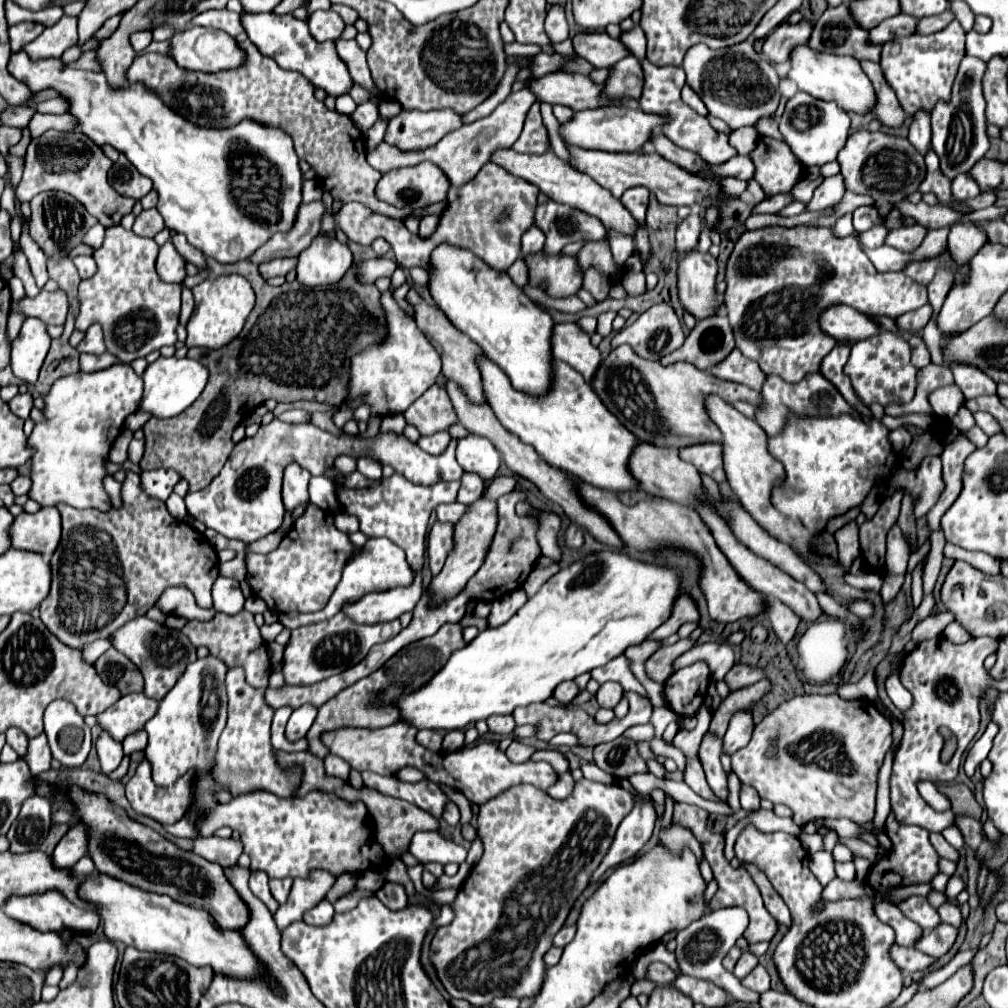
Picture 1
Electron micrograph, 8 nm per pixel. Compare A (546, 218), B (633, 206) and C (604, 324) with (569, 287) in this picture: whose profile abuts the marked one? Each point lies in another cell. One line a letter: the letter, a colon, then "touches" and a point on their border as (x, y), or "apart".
A: touches (549, 255)
B: apart
C: apart

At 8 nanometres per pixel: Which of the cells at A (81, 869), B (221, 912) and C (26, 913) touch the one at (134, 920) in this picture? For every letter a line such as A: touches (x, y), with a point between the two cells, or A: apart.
A: touches (88, 873)
B: touches (170, 896)
C: touches (96, 912)

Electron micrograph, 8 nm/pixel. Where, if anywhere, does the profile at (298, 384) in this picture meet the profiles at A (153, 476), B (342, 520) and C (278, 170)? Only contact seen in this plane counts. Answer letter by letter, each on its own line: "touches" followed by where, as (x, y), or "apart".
A: touches (174, 470)
B: apart
C: touches (226, 263)

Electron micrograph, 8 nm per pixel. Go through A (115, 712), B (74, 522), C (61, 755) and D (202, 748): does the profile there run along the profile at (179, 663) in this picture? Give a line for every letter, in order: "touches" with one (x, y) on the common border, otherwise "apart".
A: touches (150, 697)
B: touches (125, 623)
C: apart
D: touches (176, 679)

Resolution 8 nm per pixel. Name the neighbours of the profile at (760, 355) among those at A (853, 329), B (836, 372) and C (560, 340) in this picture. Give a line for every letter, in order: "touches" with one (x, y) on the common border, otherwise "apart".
A: touches (833, 304)
B: touches (826, 355)
C: apart

